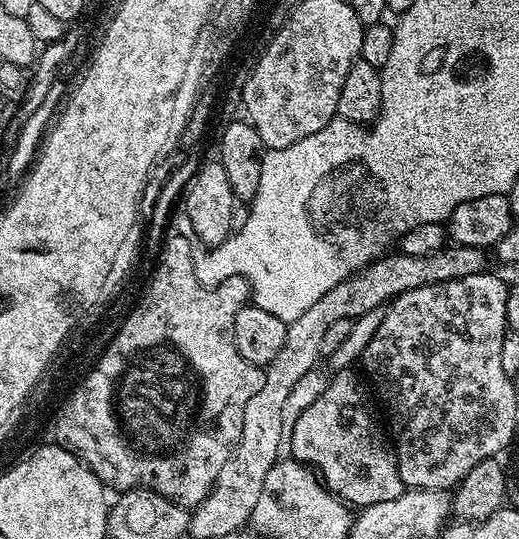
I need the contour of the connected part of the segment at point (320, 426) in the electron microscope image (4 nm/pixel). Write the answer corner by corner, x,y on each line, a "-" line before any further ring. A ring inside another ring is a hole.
354,370
333,373
326,389
295,418
288,428
288,452
293,459
318,473
323,484
338,497
359,509
376,502
400,498
403,489
396,486
383,492
386,468
395,467
394,454
387,437
378,433
378,424
366,401
367,389
-
362,384
363,388
362,389
-
386,439
386,440
385,440
-
358,504
358,505
357,505

